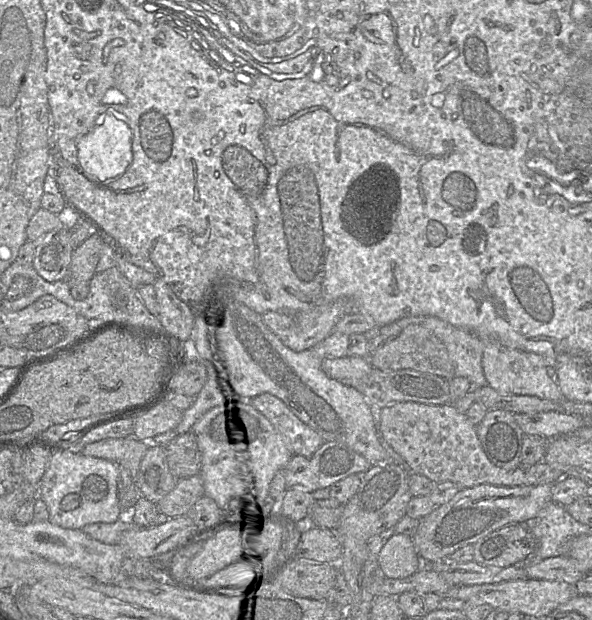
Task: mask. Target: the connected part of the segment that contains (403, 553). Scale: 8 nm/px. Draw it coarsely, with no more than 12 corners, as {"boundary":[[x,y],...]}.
{"boundary":[[396,533],[377,561],[384,576],[413,575],[423,565],[412,537]]}

